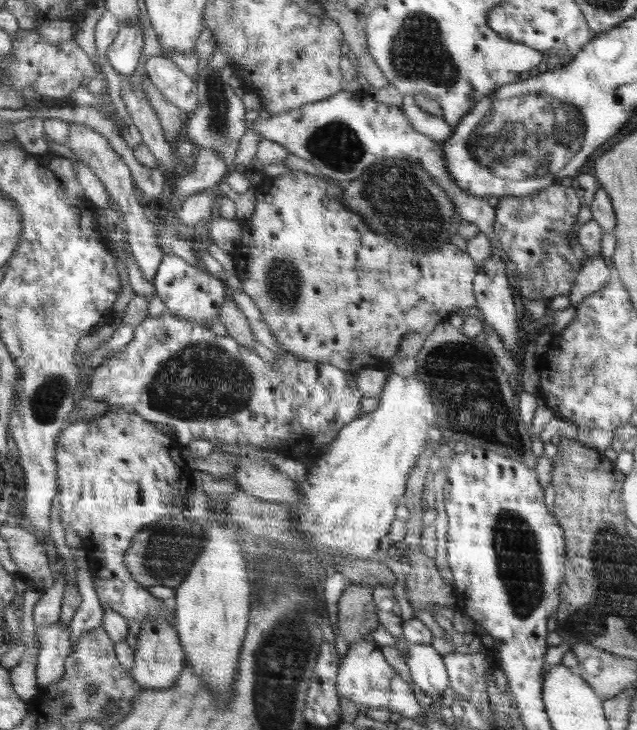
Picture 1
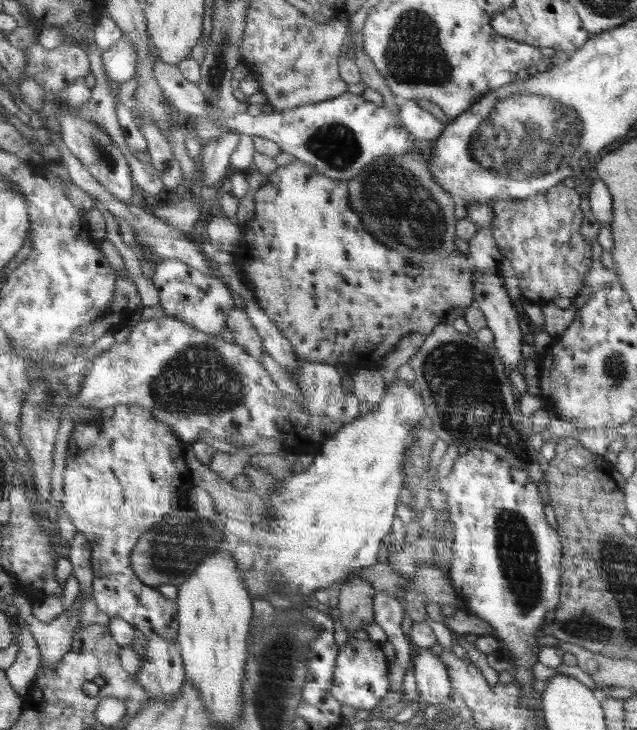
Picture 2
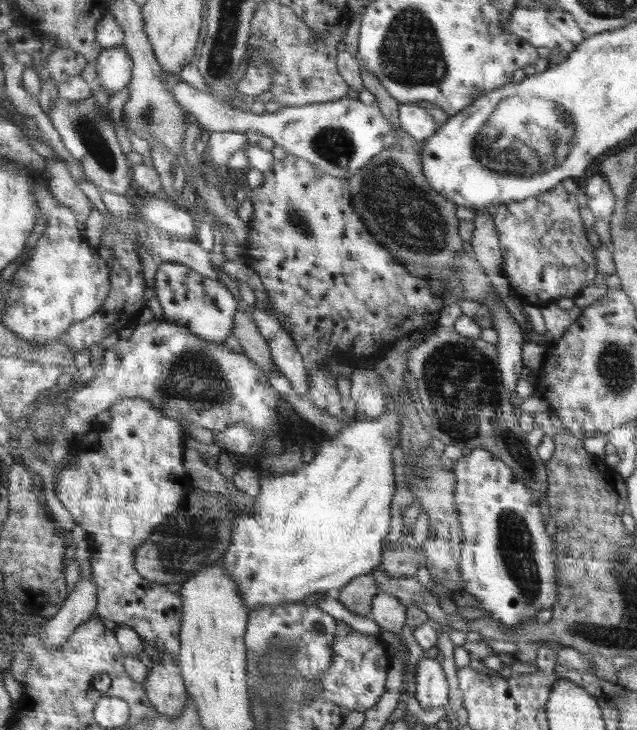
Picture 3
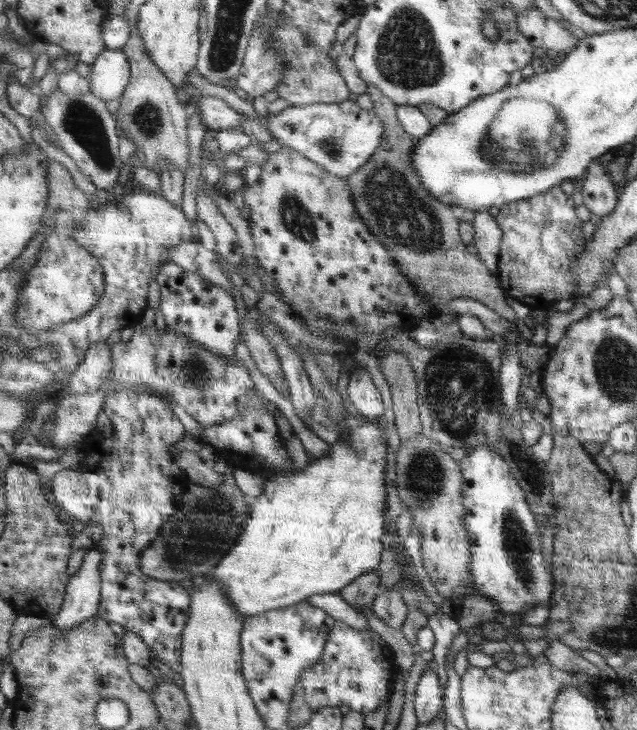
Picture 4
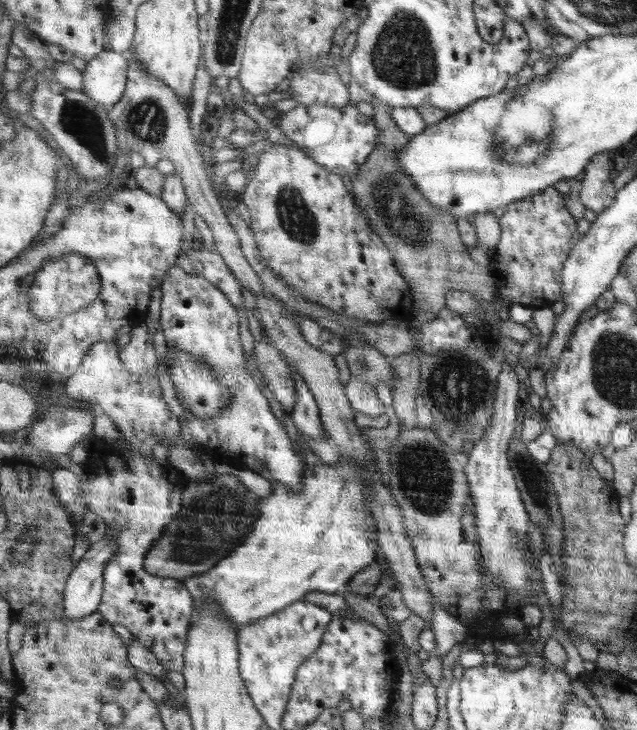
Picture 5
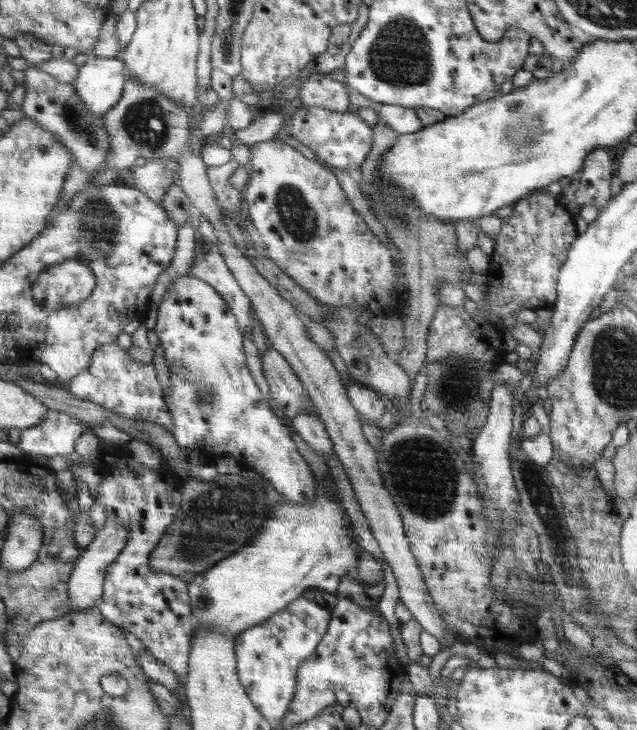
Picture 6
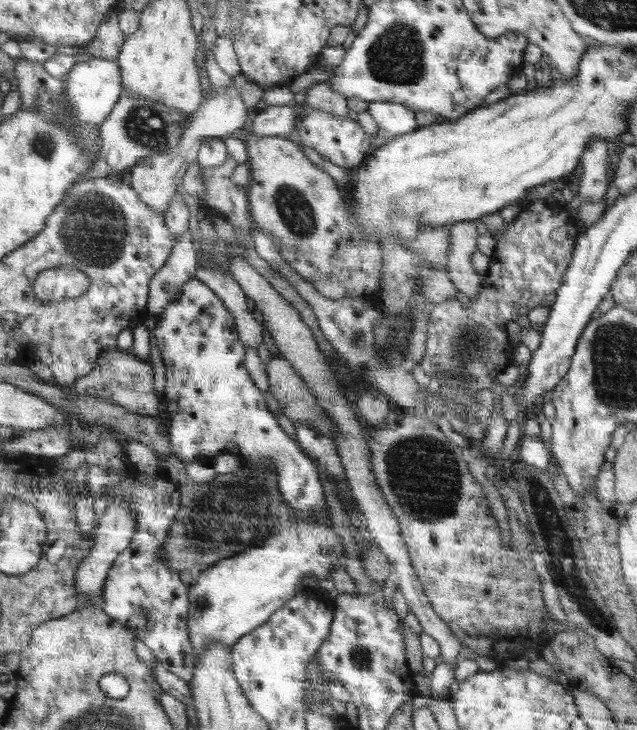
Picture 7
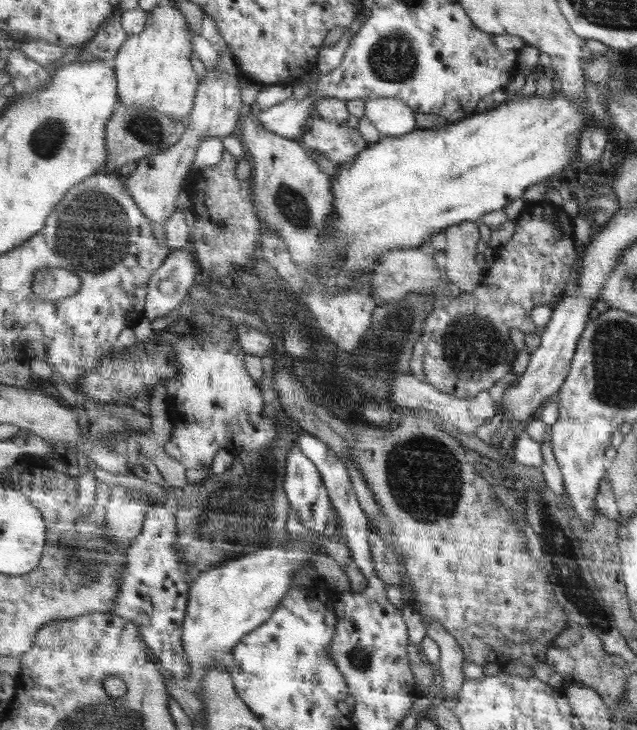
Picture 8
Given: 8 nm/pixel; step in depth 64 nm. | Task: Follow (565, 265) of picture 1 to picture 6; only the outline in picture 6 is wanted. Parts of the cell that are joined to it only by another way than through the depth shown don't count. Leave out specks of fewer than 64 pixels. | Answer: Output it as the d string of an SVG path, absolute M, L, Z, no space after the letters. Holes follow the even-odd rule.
M537 190L527 198L511 204L511 214L499 220L499 230L495 234L495 248L491 254L491 264L487 274L489 292L483 294L485 296L483 304L487 304L485 312L481 310L481 306L477 306L475 314L467 314L459 306L439 304L425 334L427 342L425 366L429 362L435 364L441 360L471 360L471 364L475 366L491 368L491 364L495 364L497 356L501 354L501 338L495 326L487 322L487 312L495 314L497 318L501 316L515 318L519 310L553 308L557 300L559 272L577 238L579 236L575 232L571 216L557 202L557 198L551 198L547 192ZM477 318L479 318L479 362L475 362ZM461 330L463 330L463 352L461 352Z

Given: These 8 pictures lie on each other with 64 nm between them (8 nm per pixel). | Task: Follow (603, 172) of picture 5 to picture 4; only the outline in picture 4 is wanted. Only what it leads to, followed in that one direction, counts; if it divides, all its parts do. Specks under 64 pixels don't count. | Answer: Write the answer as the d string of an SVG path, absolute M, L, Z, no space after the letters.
M595 162L587 168L587 176L581 186L581 196L583 196L583 206L591 214L603 218L613 212L617 204L617 192L611 178L605 174L605 162L603 166Z

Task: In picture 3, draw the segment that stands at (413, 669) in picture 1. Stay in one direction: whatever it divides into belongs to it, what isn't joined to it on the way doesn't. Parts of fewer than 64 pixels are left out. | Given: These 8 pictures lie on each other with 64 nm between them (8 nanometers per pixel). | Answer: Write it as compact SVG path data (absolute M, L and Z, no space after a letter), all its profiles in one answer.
M421 658L415 674L415 698L423 710L447 706L449 682L441 670L441 662L433 658Z

